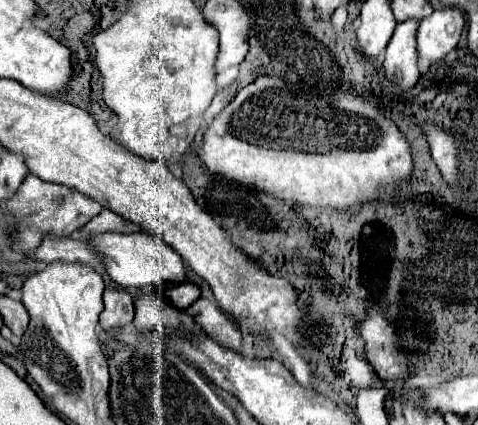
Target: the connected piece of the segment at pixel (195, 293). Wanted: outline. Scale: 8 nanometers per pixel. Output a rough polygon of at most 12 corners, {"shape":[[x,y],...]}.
{"shape":[[181,282],[177,290],[167,292],[181,310],[201,298],[201,288],[191,282]]}

